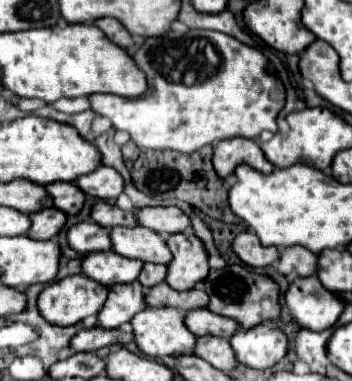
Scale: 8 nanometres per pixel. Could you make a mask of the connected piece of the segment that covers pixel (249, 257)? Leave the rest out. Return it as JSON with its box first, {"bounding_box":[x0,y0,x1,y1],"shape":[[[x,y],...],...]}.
{"bounding_box":[233,232,279,268],"shape":[[[241,232],[235,240],[233,240],[233,250],[235,254],[253,268],[265,268],[277,262],[279,258],[279,250],[275,246],[261,246],[259,238],[253,232]]]}

